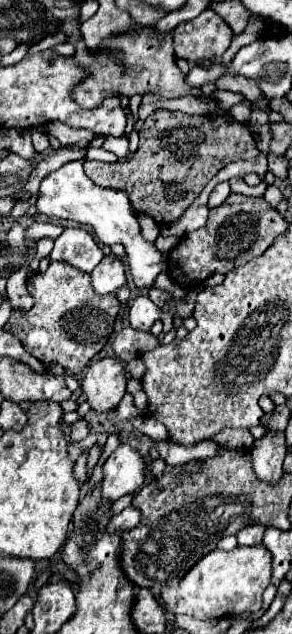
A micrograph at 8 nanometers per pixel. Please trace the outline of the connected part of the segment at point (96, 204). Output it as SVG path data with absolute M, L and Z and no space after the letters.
M83 161L67 163L61 169L53 171L49 177L45 177L41 181L37 207L39 207L39 213L59 217L59 219L69 219L69 221L93 227L91 229L93 235L103 245L111 247L113 243L121 243L127 251L129 271L131 271L131 277L133 277L133 283L137 289L151 289L157 275L167 269L165 267L165 253L157 251L153 243L147 243L143 239L137 215L133 213L133 209L129 205L127 193L103 189L103 187L91 183L91 179L87 179L87 175L83 173Z

